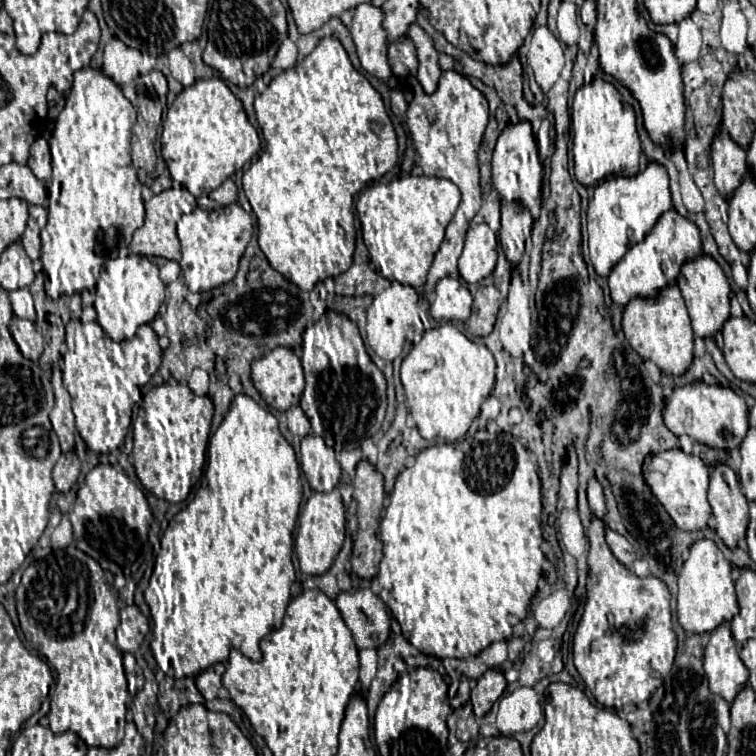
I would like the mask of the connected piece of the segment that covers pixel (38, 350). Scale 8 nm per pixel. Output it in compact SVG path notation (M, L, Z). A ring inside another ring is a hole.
M14 316L12 324L10 324L10 332L12 332L12 336L14 336L20 352L28 360L38 362L38 358L40 358L40 354L43 352L44 340L35 323Z

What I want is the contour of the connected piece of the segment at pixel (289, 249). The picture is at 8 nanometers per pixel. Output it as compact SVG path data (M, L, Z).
M322 38L320 44L302 60L298 62L294 68L290 70L284 70L280 72L270 84L268 88L256 96L254 100L254 110L256 110L256 118L258 118L258 124L264 140L266 140L266 150L260 154L260 158L244 172L244 178L242 178L242 186L244 186L244 192L250 200L250 206L258 218L258 244L260 244L260 250L266 254L266 258L270 260L272 268L278 270L282 276L286 276L286 280L298 284L298 288L302 290L312 290L316 282L320 280L326 280L326 278L336 278L338 274L346 272L346 268L350 268L352 264L352 254L355 252L355 240L356 230L354 227L354 213L353 204L354 196L372 180L384 176L388 170L394 168L394 164L398 162L398 140L396 140L396 132L394 132L394 126L392 126L392 120L386 112L386 106L382 102L382 96L380 92L368 82L368 78L364 74L360 74L346 50L342 48L340 40L338 38Z

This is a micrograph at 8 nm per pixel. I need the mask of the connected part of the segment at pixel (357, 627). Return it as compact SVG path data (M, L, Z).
M358 588L356 592L340 592L334 602L346 626L354 634L358 648L378 650L388 640L388 608L370 588Z

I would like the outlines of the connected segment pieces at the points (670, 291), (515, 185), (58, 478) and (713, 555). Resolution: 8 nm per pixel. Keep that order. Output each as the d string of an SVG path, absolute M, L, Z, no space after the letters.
M670 284L666 290L660 292L658 298L634 298L628 302L622 318L624 334L630 346L638 352L640 358L654 362L660 372L670 376L684 376L690 368L694 354L694 334L690 326L690 316L686 312L684 298L676 284Z
M520 120L518 124L508 124L498 136L494 156L492 156L492 182L500 194L500 198L514 200L514 196L522 196L522 204L530 210L540 208L540 180L542 180L542 164L538 156L538 144L532 132L532 124L528 120Z
M74 450L64 452L54 466L52 478L56 484L56 492L68 492L80 474L80 460Z
M700 540L690 548L690 558L684 562L678 576L678 606L676 616L688 634L712 632L738 614L738 602L732 582L732 568L712 540Z

